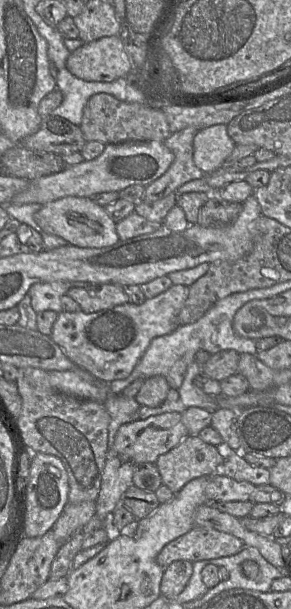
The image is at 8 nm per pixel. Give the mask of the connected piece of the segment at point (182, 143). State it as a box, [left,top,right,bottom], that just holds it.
[141,127,205,202]

